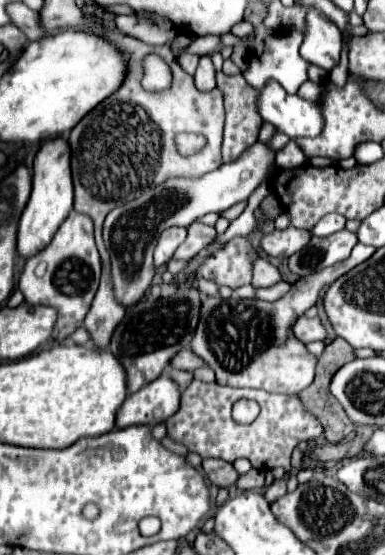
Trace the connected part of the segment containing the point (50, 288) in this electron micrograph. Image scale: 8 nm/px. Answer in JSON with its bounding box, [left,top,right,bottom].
[19,211,101,341]

